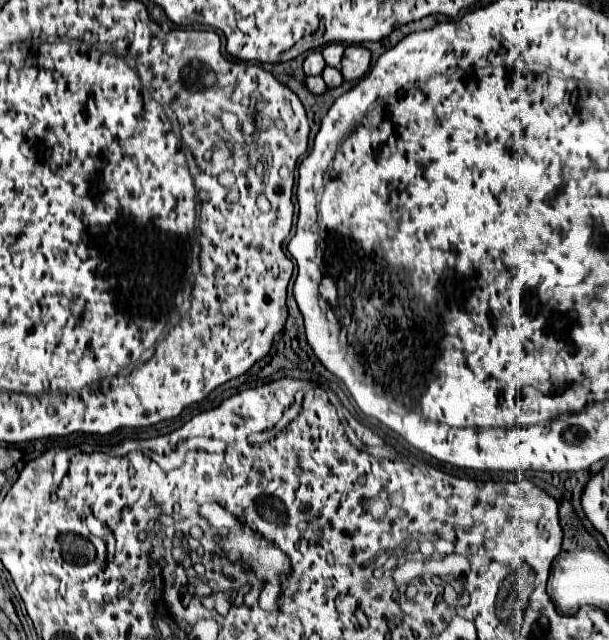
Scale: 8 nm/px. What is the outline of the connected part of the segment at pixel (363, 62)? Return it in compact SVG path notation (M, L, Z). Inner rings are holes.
M348 46L342 60L344 80L360 80L370 66L370 50L364 46Z

